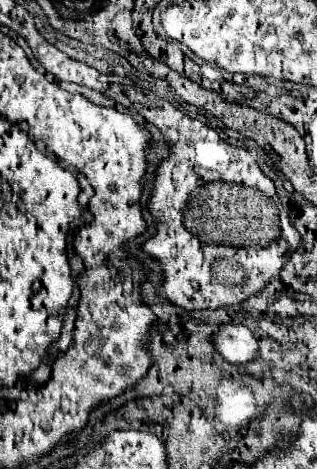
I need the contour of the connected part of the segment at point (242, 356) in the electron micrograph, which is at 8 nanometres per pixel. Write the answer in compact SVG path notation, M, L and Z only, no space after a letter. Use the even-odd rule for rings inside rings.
M235 324L219 326L219 330L211 334L211 344L215 346L215 352L231 364L245 364L253 360L257 352L257 340L251 330Z

